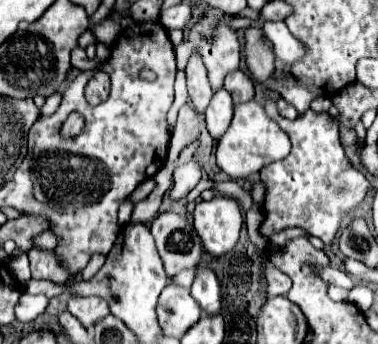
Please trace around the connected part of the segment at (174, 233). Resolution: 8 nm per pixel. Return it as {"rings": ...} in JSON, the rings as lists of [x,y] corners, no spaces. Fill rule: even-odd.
{"rings":[[[171,210],[161,212],[151,222],[151,234],[169,276],[175,276],[187,268],[195,268],[201,262],[203,244],[189,218],[183,218]]]}

